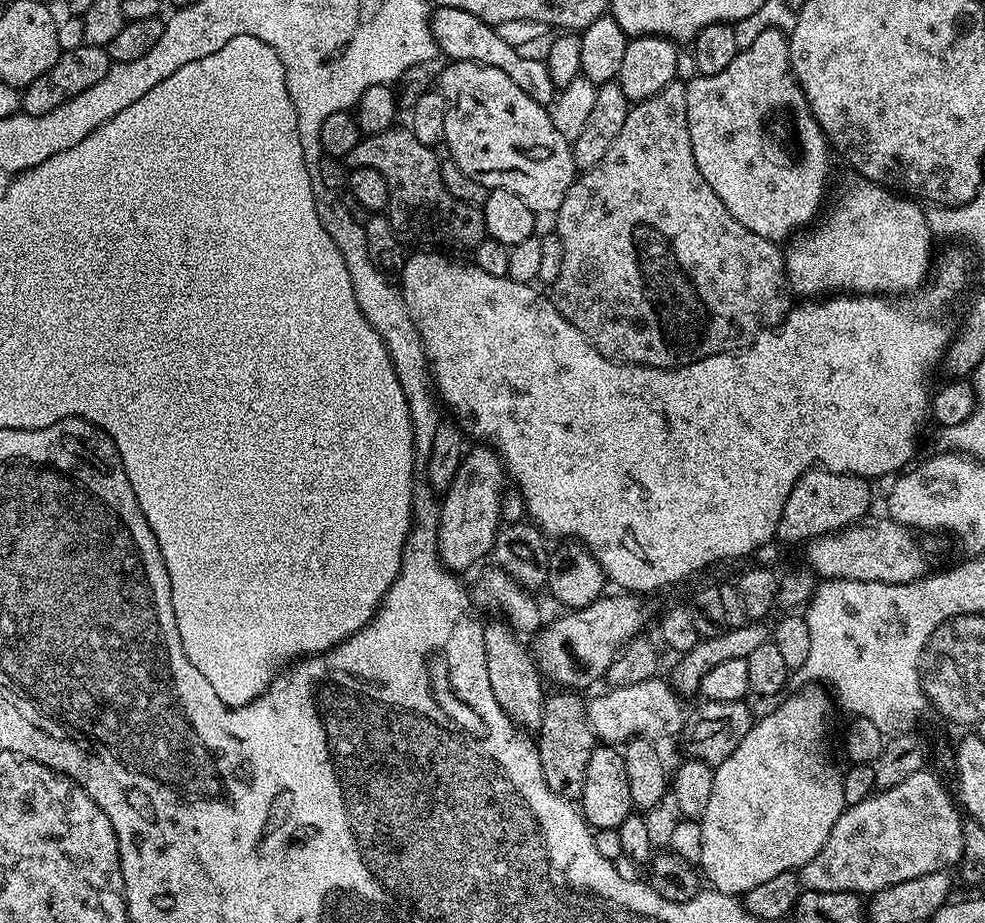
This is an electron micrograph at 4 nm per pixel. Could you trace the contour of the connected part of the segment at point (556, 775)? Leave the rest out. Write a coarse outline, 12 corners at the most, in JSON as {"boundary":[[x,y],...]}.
{"boundary":[[556,690],[535,737],[546,786],[578,798],[598,747],[585,697]]}

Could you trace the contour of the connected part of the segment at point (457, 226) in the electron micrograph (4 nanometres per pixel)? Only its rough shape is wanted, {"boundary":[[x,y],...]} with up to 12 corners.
{"boundary":[[411,127],[364,136],[349,169],[392,187],[396,234],[424,250],[475,250],[483,211],[454,198]]}

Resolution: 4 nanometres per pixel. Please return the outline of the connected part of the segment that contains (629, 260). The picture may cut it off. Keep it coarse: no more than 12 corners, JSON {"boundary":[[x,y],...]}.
{"boundary":[[677,78],[554,213],[552,305],[681,368],[790,311],[702,178]]}

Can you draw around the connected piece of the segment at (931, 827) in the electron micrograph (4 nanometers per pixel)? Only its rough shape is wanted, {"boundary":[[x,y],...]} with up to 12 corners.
{"boundary":[[923,770],[847,805],[798,870],[873,894],[951,869],[961,809]]}

